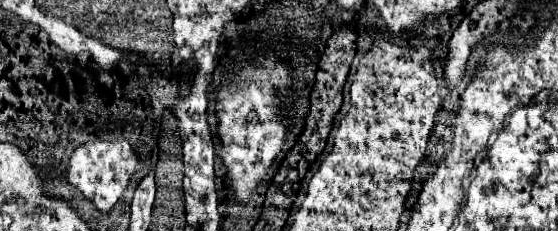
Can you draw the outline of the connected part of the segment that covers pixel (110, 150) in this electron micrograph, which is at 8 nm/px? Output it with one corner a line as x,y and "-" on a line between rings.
119,138
115,142
89,142
83,144
83,148
77,148
67,164
67,182
73,184
75,188
79,188
79,192
93,202
93,206
101,212
109,212
119,198
123,196
131,174
135,172
139,158
135,154
135,150
131,148
131,144
125,138

